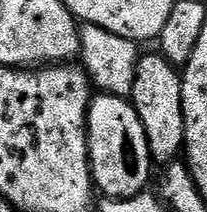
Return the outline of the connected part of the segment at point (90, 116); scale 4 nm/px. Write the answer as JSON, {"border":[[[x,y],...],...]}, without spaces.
{"border":[[[99,88],[88,91],[83,102],[81,131],[86,179],[90,183],[92,180],[98,191],[106,196],[138,196],[148,187],[153,157],[130,96],[109,94]]]}

